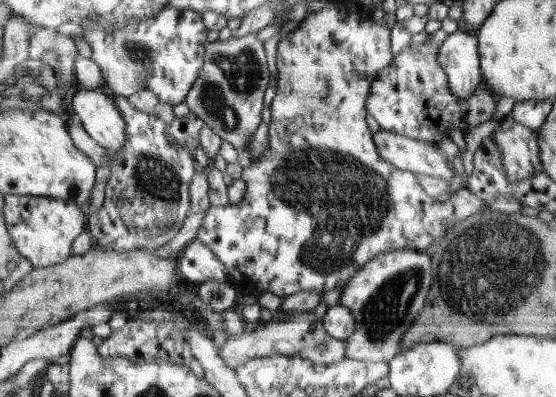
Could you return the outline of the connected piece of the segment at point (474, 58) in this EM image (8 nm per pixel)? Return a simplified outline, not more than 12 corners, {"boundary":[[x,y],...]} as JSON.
{"boundary":[[463,26],[440,47],[457,99],[484,82],[478,31]]}

